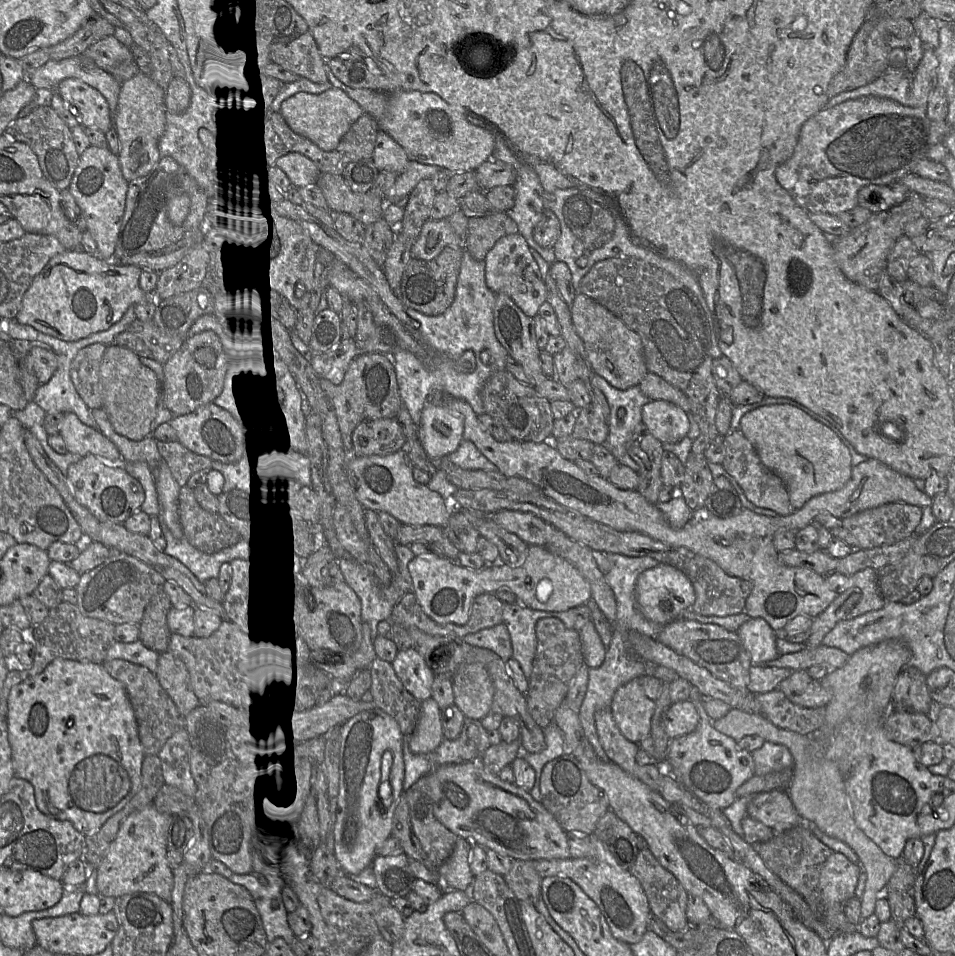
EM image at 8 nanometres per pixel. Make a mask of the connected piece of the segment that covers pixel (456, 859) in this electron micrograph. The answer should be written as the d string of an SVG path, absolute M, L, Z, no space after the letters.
M458 837L450 857L438 867L441 883L447 889L470 891L475 877L469 864L472 844Z

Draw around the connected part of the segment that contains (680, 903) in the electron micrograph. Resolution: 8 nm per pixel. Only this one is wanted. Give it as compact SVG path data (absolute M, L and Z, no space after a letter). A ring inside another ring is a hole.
M640 849L629 871L640 881L652 914L674 931L691 926L686 916L688 892L649 849Z

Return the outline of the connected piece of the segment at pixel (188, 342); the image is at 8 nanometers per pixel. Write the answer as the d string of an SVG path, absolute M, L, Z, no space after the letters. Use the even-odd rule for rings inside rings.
M212 330L188 335L181 348L164 365L164 405L174 416L186 415L213 403L223 389L229 353L222 339Z

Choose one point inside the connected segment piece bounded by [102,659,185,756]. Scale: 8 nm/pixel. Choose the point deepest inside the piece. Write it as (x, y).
(158, 718)

